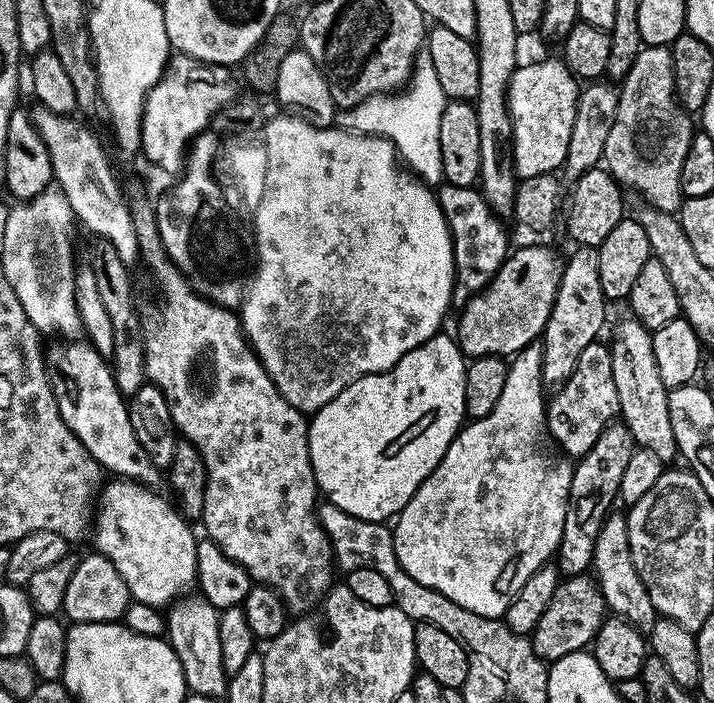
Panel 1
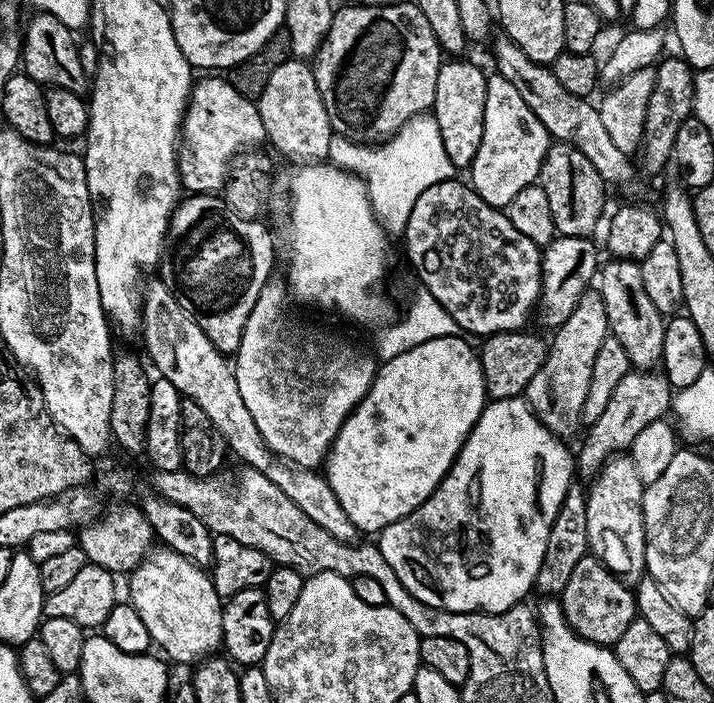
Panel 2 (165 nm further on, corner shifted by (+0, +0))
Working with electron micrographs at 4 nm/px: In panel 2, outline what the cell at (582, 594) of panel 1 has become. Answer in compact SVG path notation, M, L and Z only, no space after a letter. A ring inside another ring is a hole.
M591 554L584 556L582 562L578 562L578 566L574 566L574 571L570 574L570 582L566 582L566 590L560 592L558 599L564 611L564 621L582 639L589 640L592 644L614 646L618 642L618 638L622 638L626 626L630 626L630 622L637 619L638 616L633 589L629 585L623 584L598 557Z

